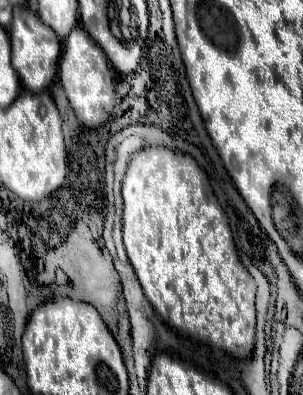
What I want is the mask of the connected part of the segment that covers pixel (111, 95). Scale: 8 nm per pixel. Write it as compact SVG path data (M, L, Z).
M83 26L73 28L65 40L63 56L59 62L59 78L81 124L97 128L111 116L115 106L115 86L113 86L115 70L109 68L107 56L103 54L103 50L99 50L99 44L91 40Z

